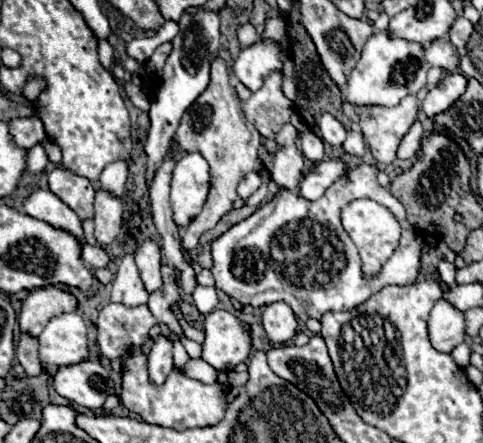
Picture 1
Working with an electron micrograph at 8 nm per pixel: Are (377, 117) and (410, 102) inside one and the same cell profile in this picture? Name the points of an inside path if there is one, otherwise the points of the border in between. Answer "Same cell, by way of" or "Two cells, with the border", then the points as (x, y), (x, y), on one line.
Same cell, by way of (380, 120)

